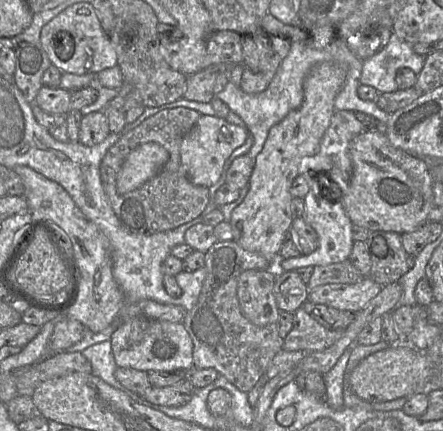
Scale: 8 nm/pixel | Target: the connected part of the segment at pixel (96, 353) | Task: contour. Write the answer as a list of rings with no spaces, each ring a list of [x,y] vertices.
[[[103,341],[91,345],[81,353],[91,363],[91,373],[93,375],[101,378],[110,386],[122,391],[122,384],[114,376],[117,365],[112,354],[110,341]]]

